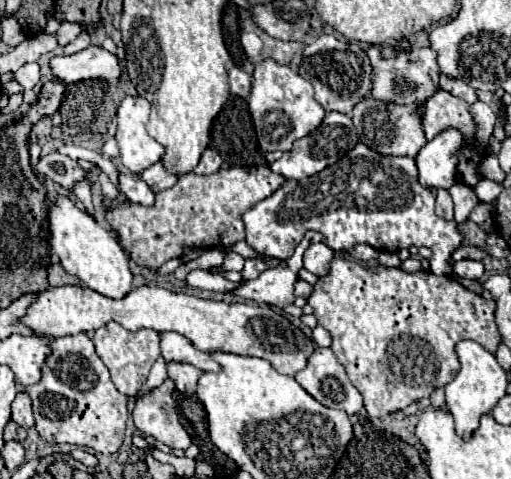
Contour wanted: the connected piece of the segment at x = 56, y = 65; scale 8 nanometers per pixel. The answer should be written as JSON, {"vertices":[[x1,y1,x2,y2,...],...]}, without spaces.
{"vertices":[[89,46,71,56,55,56,51,60,53,76,63,82,79,82,79,80,99,80,115,86,121,76,119,60,115,54,107,52,101,46]]}

